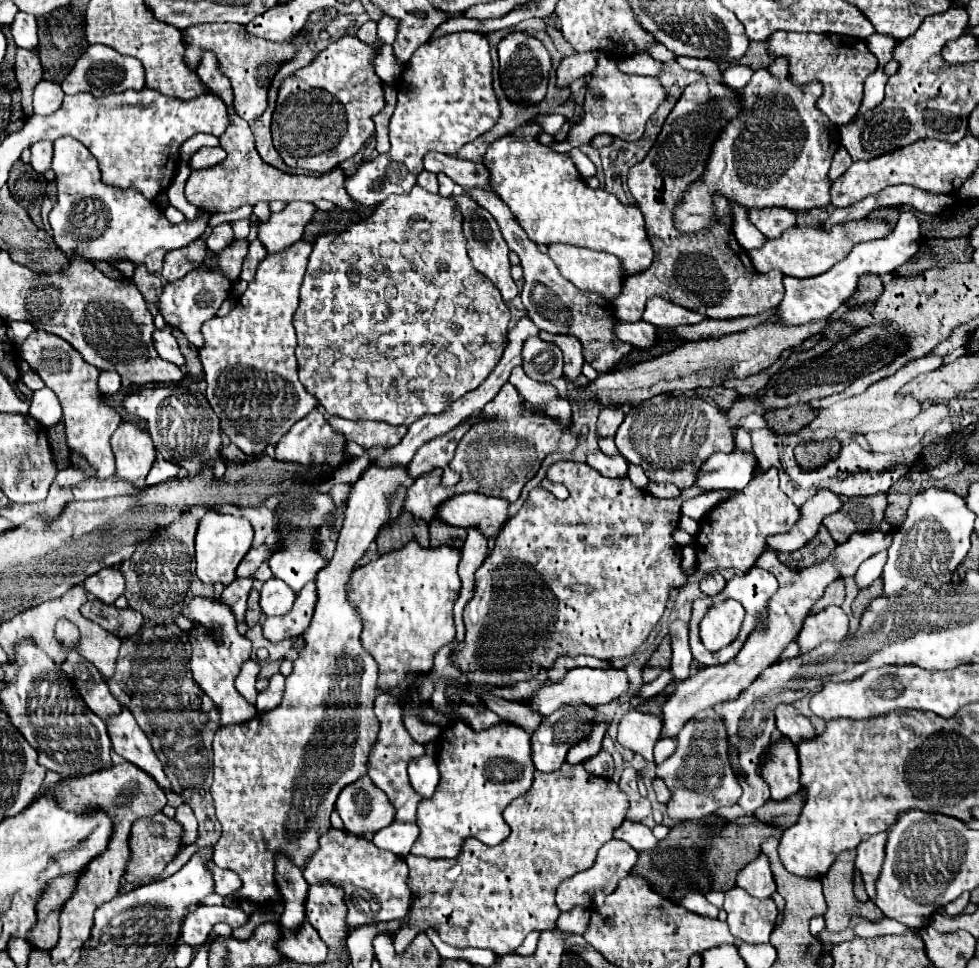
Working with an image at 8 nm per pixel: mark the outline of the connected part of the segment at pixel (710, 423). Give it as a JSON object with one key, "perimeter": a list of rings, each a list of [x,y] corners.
{"perimeter":[[[666,393],[656,395],[626,411],[626,417],[616,433],[620,455],[640,465],[650,481],[674,483],[676,487],[694,485],[702,463],[716,451],[734,451],[734,429],[728,417],[714,403],[696,393]]]}

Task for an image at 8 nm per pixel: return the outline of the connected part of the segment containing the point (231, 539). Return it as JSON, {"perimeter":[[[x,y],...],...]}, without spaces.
{"perimeter":[[[206,511],[196,533],[196,575],[202,583],[230,585],[236,579],[236,567],[252,547],[252,525],[236,515]]]}

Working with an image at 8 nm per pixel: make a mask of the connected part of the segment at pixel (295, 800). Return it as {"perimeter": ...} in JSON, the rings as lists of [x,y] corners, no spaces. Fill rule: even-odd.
{"perimeter":[[[370,459],[370,467],[362,473],[362,477],[352,483],[352,489],[350,489],[350,495],[348,495],[348,505],[346,505],[346,511],[344,511],[344,523],[342,523],[342,529],[338,533],[338,543],[336,543],[336,551],[334,551],[334,557],[330,559],[330,563],[318,573],[316,577],[316,593],[318,593],[318,601],[316,601],[316,607],[314,607],[314,617],[312,617],[312,623],[310,627],[302,633],[302,639],[304,639],[304,647],[298,651],[298,659],[294,661],[294,669],[292,673],[286,677],[286,691],[284,691],[284,697],[282,697],[282,703],[274,709],[274,711],[268,711],[268,713],[258,713],[260,717],[254,717],[246,723],[240,723],[240,725],[226,725],[222,729],[216,731],[214,735],[214,783],[210,787],[210,793],[212,793],[212,799],[214,799],[214,809],[216,809],[216,817],[218,821],[222,823],[222,837],[220,841],[214,845],[214,863],[222,869],[230,869],[234,873],[240,875],[242,879],[242,889],[236,893],[236,899],[250,899],[252,903],[258,903],[258,905],[266,905],[266,903],[272,903],[276,901],[276,895],[278,895],[278,885],[274,881],[274,857],[278,851],[286,853],[290,857],[290,861],[294,861],[300,869],[302,865],[306,863],[306,859],[310,859],[310,853],[314,853],[314,849],[318,849],[318,837],[322,833],[326,833],[326,827],[330,827],[330,813],[334,809],[334,803],[336,803],[336,797],[340,795],[340,791],[350,785],[352,781],[356,781],[358,777],[366,775],[366,753],[370,753],[370,745],[374,745],[374,737],[378,735],[378,719],[372,711],[372,705],[374,705],[374,697],[376,697],[376,689],[378,689],[378,665],[376,661],[372,659],[370,653],[366,653],[366,649],[362,647],[360,643],[360,633],[362,633],[362,619],[354,607],[354,603],[350,601],[348,597],[348,583],[350,583],[350,577],[354,573],[354,565],[364,557],[364,553],[370,549],[370,545],[374,543],[378,531],[388,523],[390,519],[390,497],[396,493],[398,487],[408,487],[412,485],[414,479],[408,475],[408,469],[402,467],[402,465],[394,465],[394,467],[378,467],[374,463],[374,459]],[[330,707],[362,707],[362,717],[358,719],[352,719],[352,721],[332,721],[326,717],[326,709]]]}

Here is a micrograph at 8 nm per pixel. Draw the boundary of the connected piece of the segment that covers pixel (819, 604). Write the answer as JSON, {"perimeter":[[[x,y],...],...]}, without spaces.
{"perimeter":[[[838,579],[834,583],[830,583],[824,591],[824,595],[814,603],[812,607],[812,613],[820,613],[822,609],[826,609],[828,605],[842,605],[844,603],[844,597],[846,597],[846,591],[844,591],[844,581]]]}

